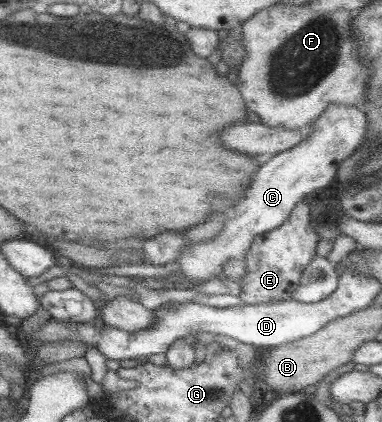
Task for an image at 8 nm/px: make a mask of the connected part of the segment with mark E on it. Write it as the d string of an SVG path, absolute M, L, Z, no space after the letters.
M313 199L300 202L293 209L288 221L253 241L252 248L245 258L247 274L239 282L240 298L247 305L291 300L292 294L300 288L305 269L318 256L318 244L321 239L320 234L311 227L312 207Z

